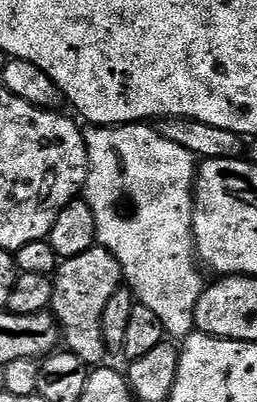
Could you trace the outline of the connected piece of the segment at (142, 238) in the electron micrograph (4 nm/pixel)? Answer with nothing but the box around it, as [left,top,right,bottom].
[82,123,206,339]

